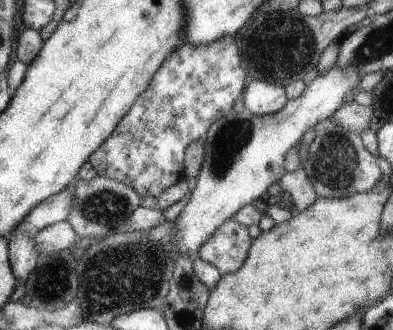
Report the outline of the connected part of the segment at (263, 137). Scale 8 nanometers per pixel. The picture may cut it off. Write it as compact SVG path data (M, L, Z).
M332 66L305 86L299 97L287 100L274 114L257 115L245 107L241 112L232 110L217 120L205 137L205 161L196 178L196 187L177 218L181 256L198 258L200 247L224 222L256 198L265 199L268 188L286 171L283 160L290 148L299 144L308 128L331 116L342 104L345 93L356 90L361 76L355 69Z

